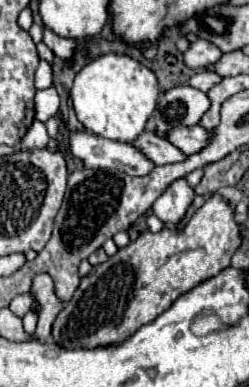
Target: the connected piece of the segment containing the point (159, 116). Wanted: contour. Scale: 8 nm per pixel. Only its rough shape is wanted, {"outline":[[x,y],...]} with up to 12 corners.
{"outline":[[178,85],[160,95],[154,127],[196,125],[208,111],[204,91]]}

